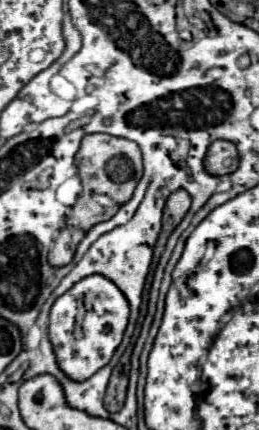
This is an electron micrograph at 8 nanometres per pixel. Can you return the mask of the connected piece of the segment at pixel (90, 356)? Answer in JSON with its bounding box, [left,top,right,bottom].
[49,274,129,380]

